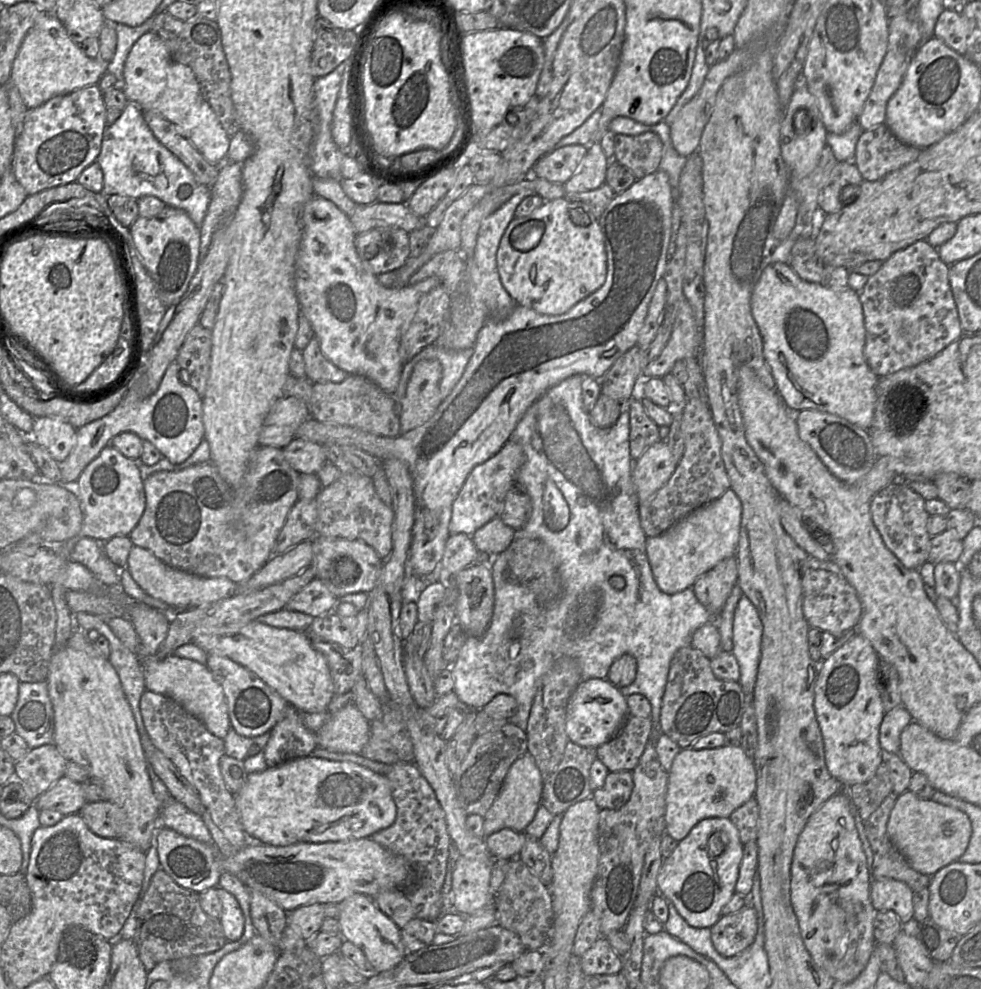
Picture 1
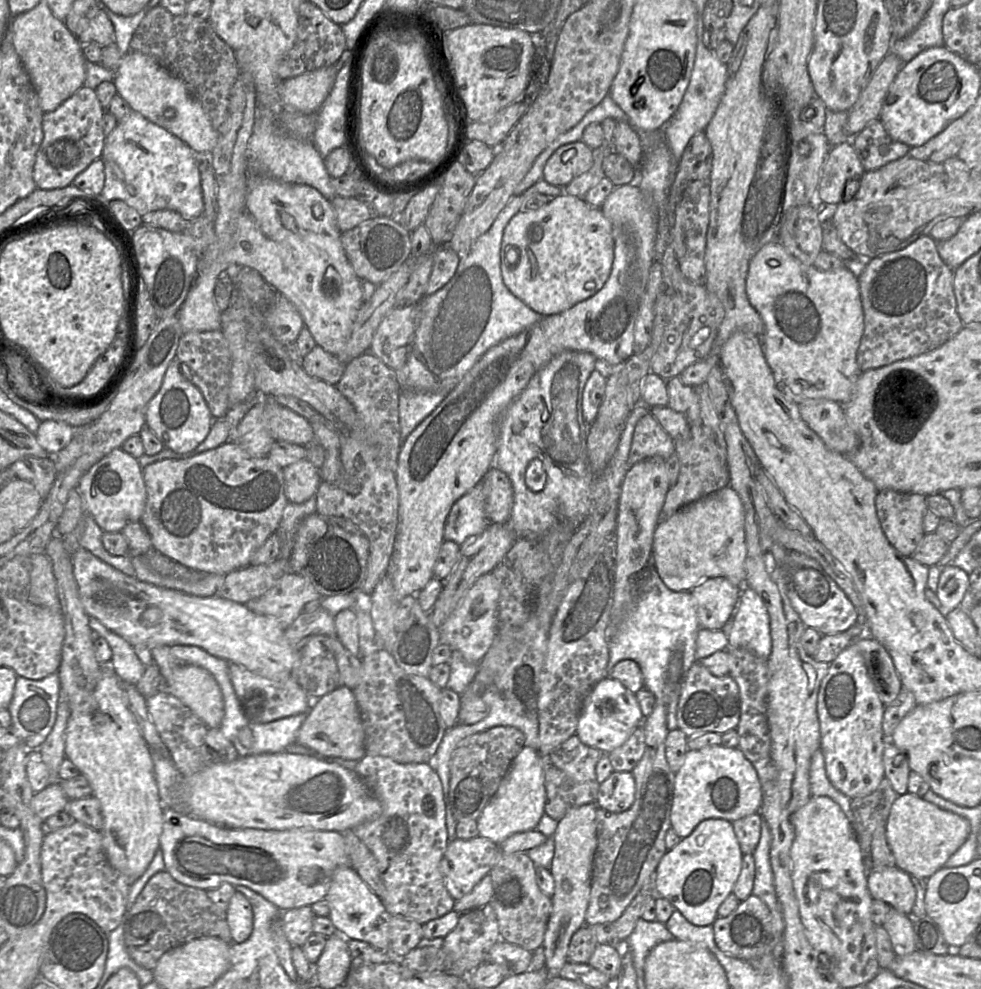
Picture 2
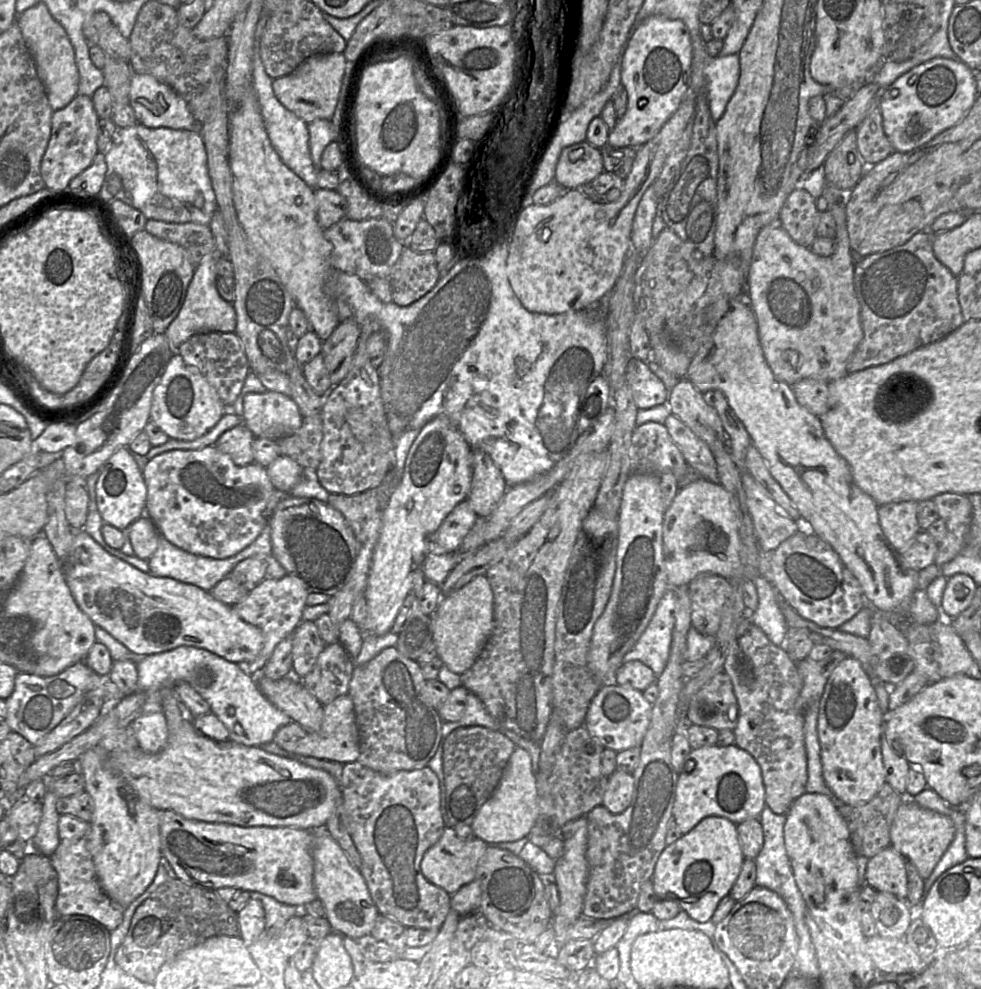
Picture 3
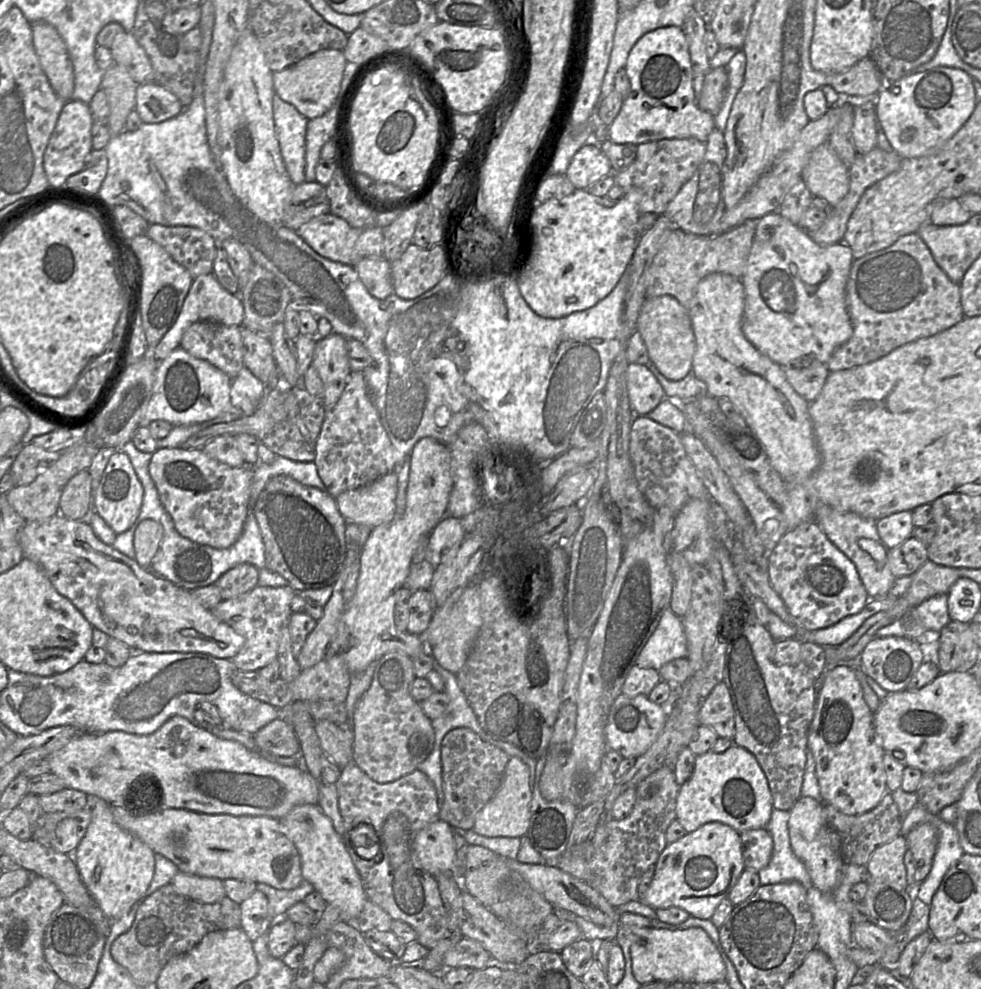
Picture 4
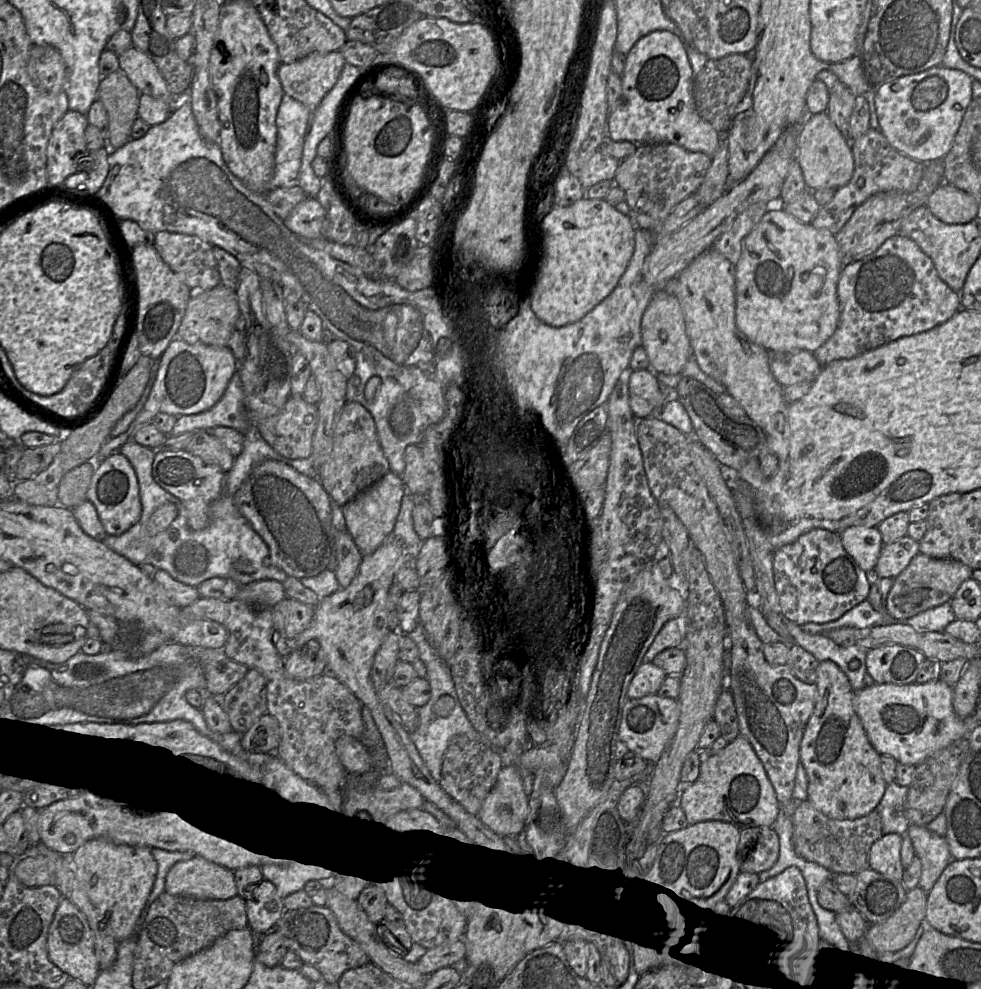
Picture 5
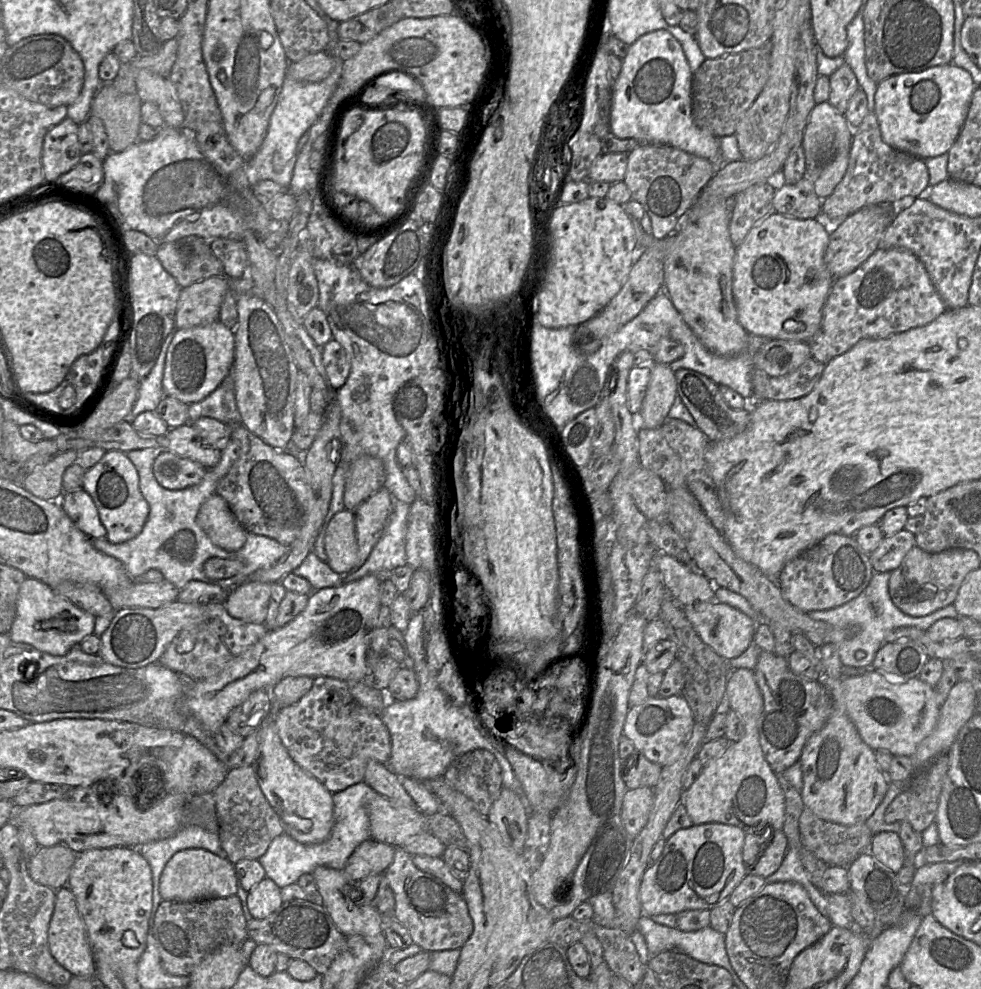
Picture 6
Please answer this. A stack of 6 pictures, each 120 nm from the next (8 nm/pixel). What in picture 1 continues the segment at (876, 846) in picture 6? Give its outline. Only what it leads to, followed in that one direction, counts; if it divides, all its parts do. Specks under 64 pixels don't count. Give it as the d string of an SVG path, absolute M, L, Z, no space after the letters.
M894 879L873 882L870 895L876 911L893 911L904 925L914 916L913 891L905 883Z

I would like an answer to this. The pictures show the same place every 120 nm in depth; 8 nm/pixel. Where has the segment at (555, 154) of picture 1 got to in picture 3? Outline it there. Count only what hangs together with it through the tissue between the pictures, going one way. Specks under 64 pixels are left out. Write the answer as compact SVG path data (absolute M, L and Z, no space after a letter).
M585 140L567 146L561 151L554 182L564 189L575 189L581 184L591 183L603 171L600 148Z

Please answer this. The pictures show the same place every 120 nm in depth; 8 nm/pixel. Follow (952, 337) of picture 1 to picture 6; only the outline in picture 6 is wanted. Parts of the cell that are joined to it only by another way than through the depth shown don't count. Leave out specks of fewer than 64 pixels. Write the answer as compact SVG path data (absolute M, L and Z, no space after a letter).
M879 248L854 271L833 282L821 326L807 344L811 356L826 365L862 339L884 339L925 326L946 310L926 268L913 253Z

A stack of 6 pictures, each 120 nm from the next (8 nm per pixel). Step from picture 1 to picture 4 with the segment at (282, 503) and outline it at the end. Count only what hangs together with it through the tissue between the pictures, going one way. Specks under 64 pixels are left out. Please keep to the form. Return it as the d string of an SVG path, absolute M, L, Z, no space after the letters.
M158 448L151 457L149 473L163 507L171 516L175 529L181 536L197 544L217 549L230 547L240 537L249 513L253 467L230 467L210 457L202 449Z

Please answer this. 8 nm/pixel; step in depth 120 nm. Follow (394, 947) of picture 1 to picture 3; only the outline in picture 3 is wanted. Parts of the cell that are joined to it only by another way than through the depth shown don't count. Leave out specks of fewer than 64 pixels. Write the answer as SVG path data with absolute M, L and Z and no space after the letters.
M325 827L313 830L312 833L314 834L312 846L314 887L317 898L324 906L325 918L332 931L353 939L369 935L380 913L370 896L363 876L352 865Z

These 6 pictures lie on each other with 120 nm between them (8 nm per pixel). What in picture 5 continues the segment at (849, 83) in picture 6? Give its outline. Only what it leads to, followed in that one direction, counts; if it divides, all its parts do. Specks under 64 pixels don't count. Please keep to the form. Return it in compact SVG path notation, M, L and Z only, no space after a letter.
M842 82L830 90L827 113L840 132L849 138L849 122L855 104L854 93Z

